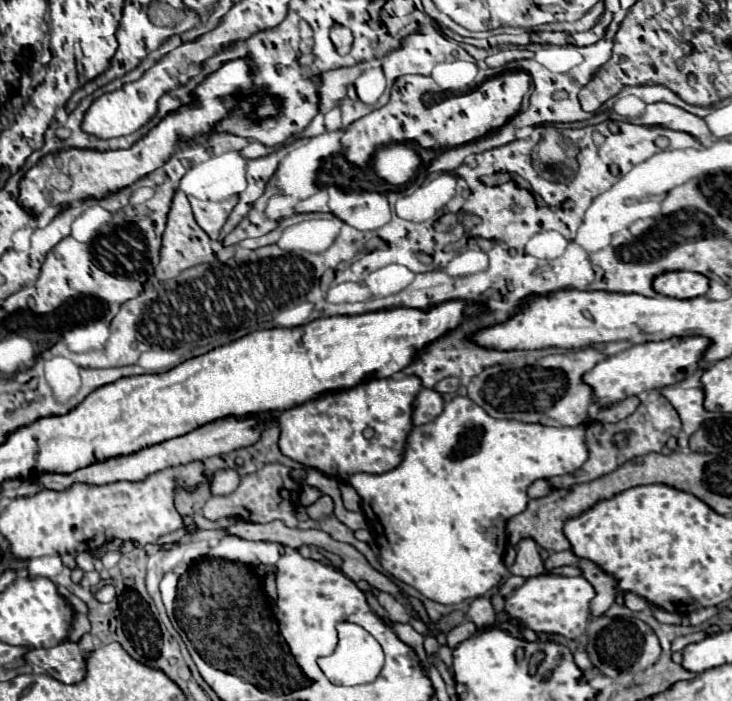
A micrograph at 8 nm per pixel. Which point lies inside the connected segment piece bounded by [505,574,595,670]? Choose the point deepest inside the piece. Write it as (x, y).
(550, 604)

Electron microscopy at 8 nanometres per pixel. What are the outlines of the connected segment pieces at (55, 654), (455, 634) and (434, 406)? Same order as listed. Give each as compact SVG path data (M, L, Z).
M85 634L79 642L65 640L53 648L33 648L25 654L27 664L41 666L49 676L65 684L77 684L87 674L87 656L95 650L91 634Z
M465 622L465 624L453 628L453 630L447 634L447 644L449 644L449 648L455 648L459 642L471 638L473 634L475 634L475 624L473 624L473 622Z
M423 388L413 402L413 426L431 422L443 410L443 396L435 390Z

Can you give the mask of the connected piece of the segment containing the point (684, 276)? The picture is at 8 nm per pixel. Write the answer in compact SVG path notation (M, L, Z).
M663 272L653 280L653 290L669 298L697 298L709 290L709 280L697 272Z

